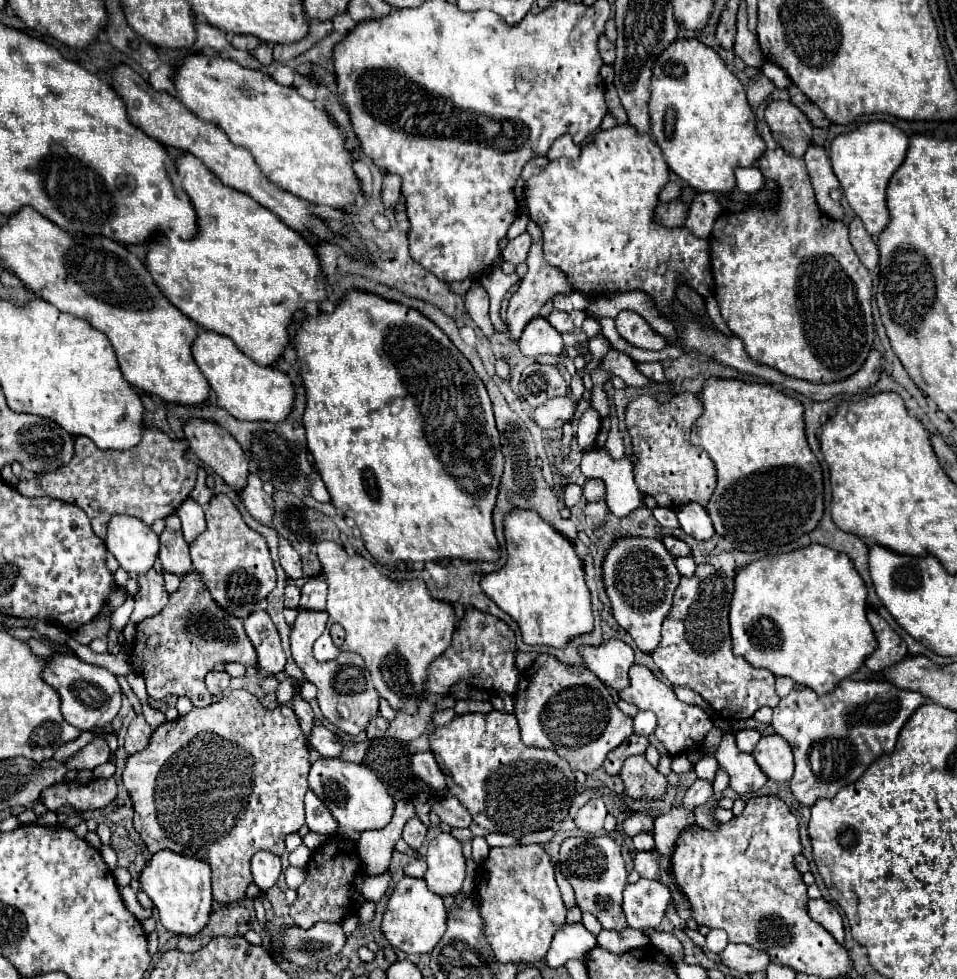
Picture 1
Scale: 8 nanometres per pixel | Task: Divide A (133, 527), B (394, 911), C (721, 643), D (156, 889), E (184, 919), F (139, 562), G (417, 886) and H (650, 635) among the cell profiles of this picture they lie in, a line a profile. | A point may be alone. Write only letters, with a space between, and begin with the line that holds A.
A F
B G
C
D E
H

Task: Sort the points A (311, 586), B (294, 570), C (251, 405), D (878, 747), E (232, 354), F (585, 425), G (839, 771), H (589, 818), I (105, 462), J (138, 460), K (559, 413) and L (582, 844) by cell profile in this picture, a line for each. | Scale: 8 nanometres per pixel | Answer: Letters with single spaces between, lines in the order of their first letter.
A
B
C E
D G
F
H
I J
K
L

